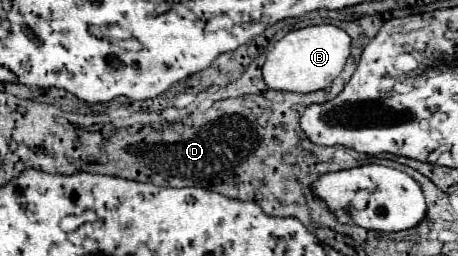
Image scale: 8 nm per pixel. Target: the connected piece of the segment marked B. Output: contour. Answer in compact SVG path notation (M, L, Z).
M313 25L289 31L277 45L269 51L263 65L263 79L269 89L291 91L291 93L313 93L327 89L335 77L343 71L345 61L349 59L351 39L349 35L335 25Z

